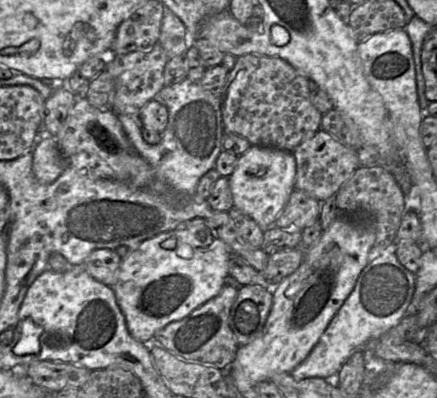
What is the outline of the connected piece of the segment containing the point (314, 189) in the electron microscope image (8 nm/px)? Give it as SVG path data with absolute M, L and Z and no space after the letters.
M319 129L297 146L292 154L296 160L295 189L305 192L321 203L333 198L360 165L358 153L354 149L323 129Z

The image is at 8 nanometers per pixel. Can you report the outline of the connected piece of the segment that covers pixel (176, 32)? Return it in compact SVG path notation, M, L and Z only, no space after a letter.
M164 6L159 43L169 59L183 55L192 42L189 41L183 22Z

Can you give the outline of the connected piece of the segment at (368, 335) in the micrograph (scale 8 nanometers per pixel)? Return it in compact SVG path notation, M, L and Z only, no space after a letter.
M385 249L372 258L308 357L290 372L296 380L329 379L339 375L344 363L356 350L362 349L369 341L380 338L406 316L415 291L415 273L399 262L393 249Z

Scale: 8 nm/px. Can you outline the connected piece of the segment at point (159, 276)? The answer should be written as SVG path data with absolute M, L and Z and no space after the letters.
M202 220L184 221L174 230L143 241L122 258L118 277L111 288L125 316L129 333L146 346L153 343L152 338L157 331L171 322L188 316L193 310L219 295L225 286L232 253L227 244L219 238L216 238L209 246L202 246L207 232L209 232L208 227Z

